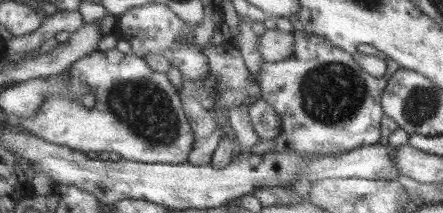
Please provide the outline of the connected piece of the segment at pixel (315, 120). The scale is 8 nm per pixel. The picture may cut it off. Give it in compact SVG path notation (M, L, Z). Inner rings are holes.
M294 31L293 54L277 62L263 62L257 72L262 98L270 103L281 118L281 133L275 137L275 147L267 152L293 150L307 156L323 156L351 151L359 146L375 145L381 139L384 111L381 93L387 88L390 77L400 68L392 59L387 61L387 72L382 77L373 77L353 59L351 53L329 43L323 37Z

